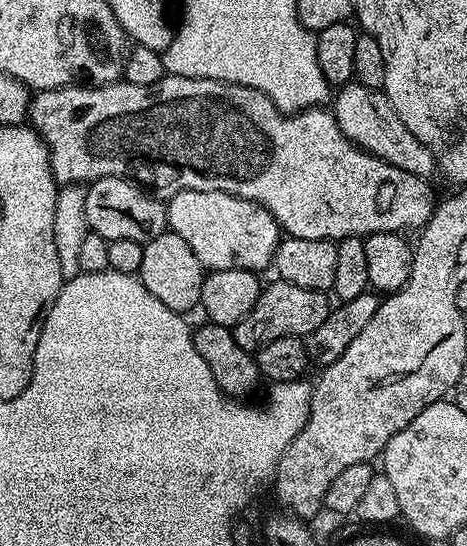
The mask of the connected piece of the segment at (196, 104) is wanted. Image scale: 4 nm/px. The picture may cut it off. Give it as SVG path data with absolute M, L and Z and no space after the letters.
M166 75L159 83L147 87L139 87L135 83L122 79L113 81L109 85L90 87L88 84L82 83L67 85L63 89L42 89L29 102L28 120L49 149L51 171L58 186L92 183L99 180L100 177L130 177L134 182L156 191L158 194L165 193L164 195L180 193L182 189L219 191L259 203L264 209L271 211L271 215L288 236L299 239L327 239L331 241L342 237L364 238L371 233L401 233L405 231L405 228L417 231L429 222L429 217L435 208L433 189L429 186L430 182L426 178L411 175L407 171L379 159L367 150L359 148L358 145L354 145L351 139L347 139L347 135L343 135L343 131L339 129L339 123L328 108L303 109L300 113L286 115L279 107L275 107L275 103L270 97L263 95L263 91L252 89L246 85L229 85L225 81L203 79L202 77Z

